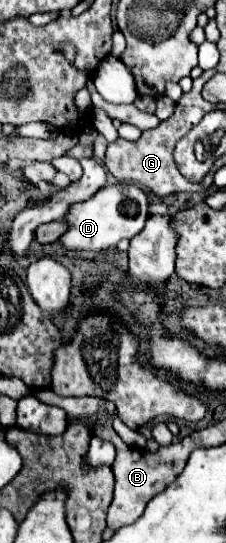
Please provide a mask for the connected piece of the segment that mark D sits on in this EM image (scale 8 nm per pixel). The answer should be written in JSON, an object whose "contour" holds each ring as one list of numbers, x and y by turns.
{"contour":[[118,182,98,190,90,200,80,202,66,216,68,232,60,238,60,242,70,250,92,250,102,252,110,246,116,246,122,238,130,240,142,232,144,222,148,218,148,196,136,184]]}

